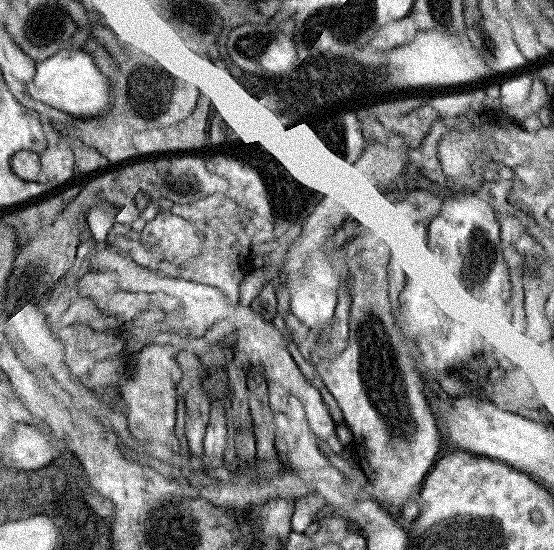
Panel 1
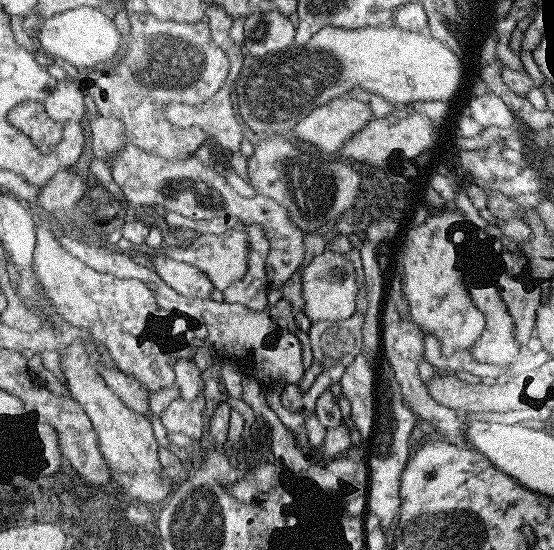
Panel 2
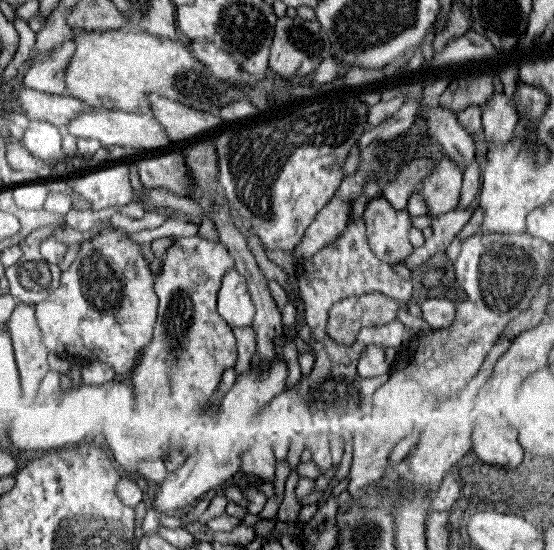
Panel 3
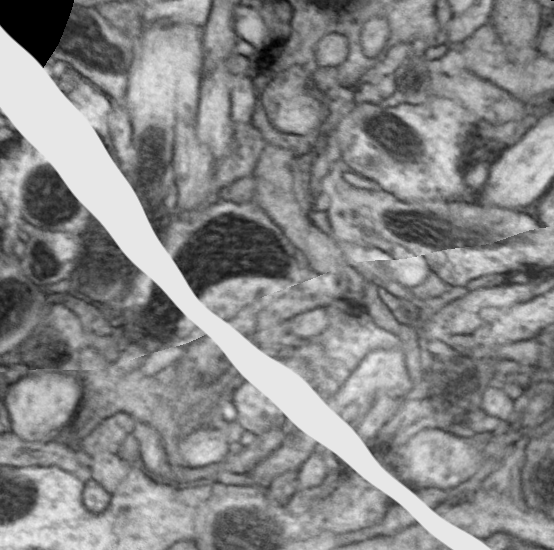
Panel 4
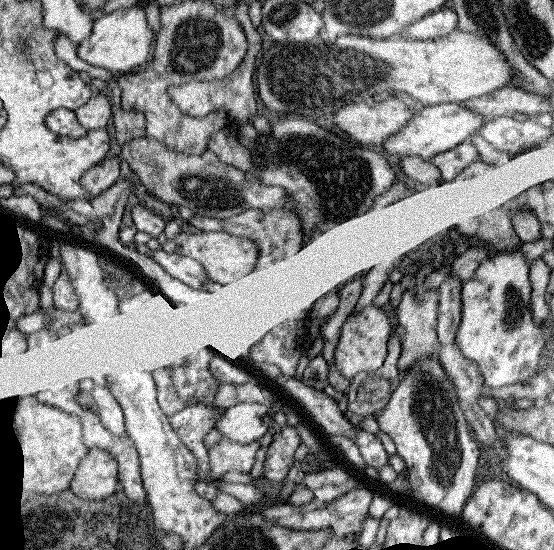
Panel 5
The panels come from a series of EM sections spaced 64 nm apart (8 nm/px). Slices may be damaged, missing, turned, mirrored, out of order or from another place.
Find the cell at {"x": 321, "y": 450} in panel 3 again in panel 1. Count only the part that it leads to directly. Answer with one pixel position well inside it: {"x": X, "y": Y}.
{"x": 216, "y": 436}

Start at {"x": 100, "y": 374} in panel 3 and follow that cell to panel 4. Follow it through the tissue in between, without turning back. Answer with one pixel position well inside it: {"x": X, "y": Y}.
{"x": 477, "y": 174}

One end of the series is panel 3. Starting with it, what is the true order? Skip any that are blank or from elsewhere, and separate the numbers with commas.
3, 4, 1, 5, 2

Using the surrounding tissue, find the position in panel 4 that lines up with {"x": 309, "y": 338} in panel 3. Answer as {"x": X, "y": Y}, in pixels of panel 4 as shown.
{"x": 413, "y": 341}

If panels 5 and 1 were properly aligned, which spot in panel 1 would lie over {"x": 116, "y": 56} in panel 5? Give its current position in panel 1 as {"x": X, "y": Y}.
{"x": 68, "y": 98}

